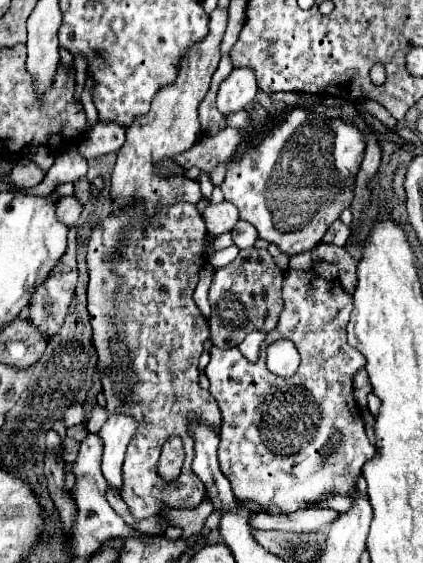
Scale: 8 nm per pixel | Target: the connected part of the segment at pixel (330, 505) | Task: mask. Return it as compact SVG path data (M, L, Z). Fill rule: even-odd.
M327 494L322 500L314 504L315 508L327 508L337 512L348 511L350 506L352 506L350 498L339 494Z

